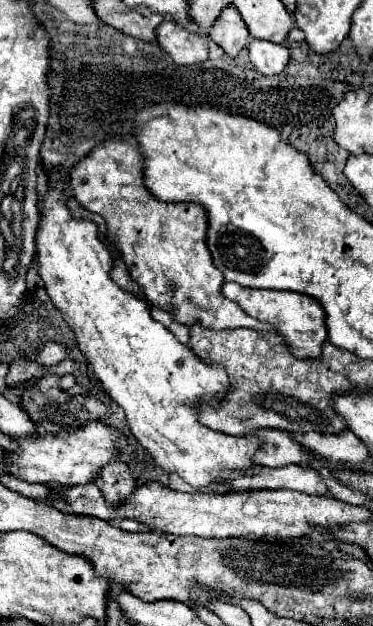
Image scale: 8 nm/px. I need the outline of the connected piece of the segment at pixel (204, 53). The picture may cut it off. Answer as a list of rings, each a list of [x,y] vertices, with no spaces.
[[[164,21],[156,29],[158,45],[174,59],[176,65],[194,65],[208,59],[208,39],[180,27],[174,21]]]

